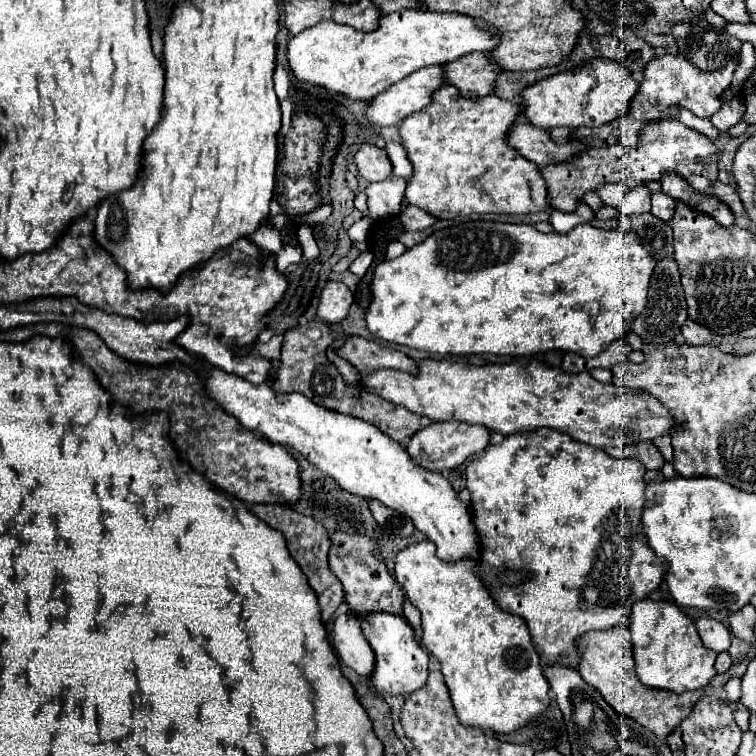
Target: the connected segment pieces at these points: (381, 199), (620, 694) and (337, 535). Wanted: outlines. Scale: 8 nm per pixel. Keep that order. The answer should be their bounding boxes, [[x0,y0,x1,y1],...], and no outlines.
[[366,177,406,219],[578,627,702,739],[328,531,406,617]]

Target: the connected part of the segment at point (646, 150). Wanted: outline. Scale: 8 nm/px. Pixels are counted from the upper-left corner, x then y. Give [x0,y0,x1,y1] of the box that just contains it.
[540,119,720,213]

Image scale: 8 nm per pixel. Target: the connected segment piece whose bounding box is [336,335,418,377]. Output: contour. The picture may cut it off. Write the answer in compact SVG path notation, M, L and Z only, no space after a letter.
M350 335L348 341L344 343L344 347L340 347L336 351L342 359L346 359L360 377L368 375L370 371L378 371L378 369L398 369L398 371L406 371L406 373L418 373L418 365L414 359L410 359L408 355L384 347L376 341L366 341L362 337Z

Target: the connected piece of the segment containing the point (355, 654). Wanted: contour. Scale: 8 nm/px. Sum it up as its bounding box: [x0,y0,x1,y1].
[332,615,374,679]

